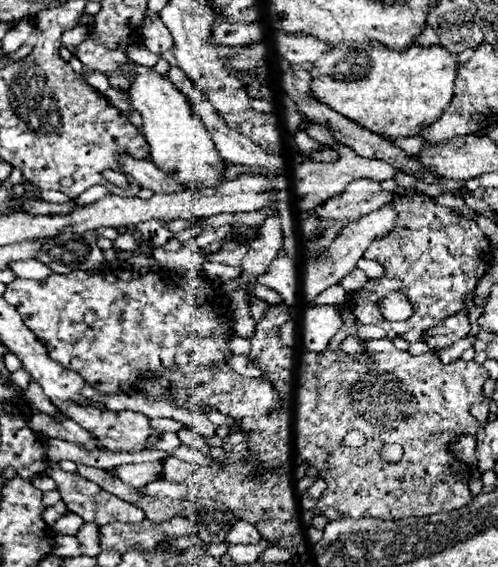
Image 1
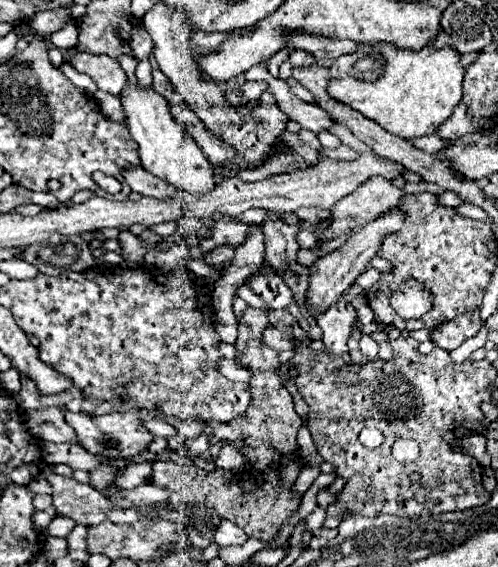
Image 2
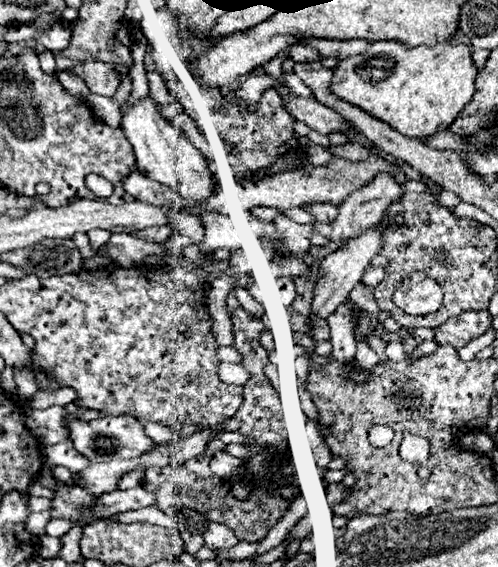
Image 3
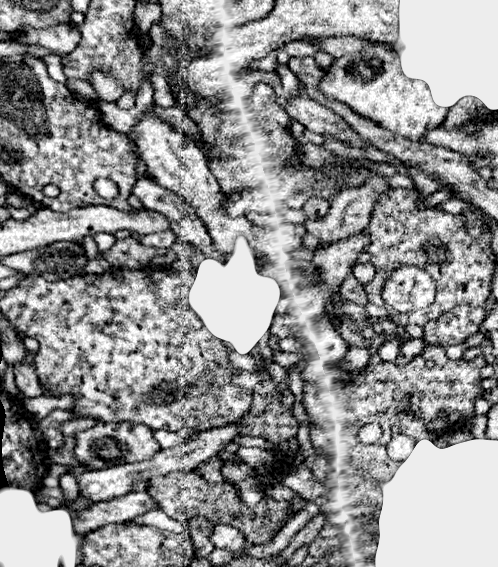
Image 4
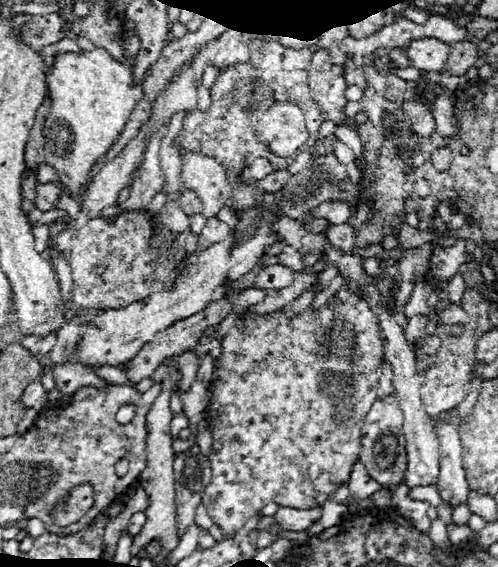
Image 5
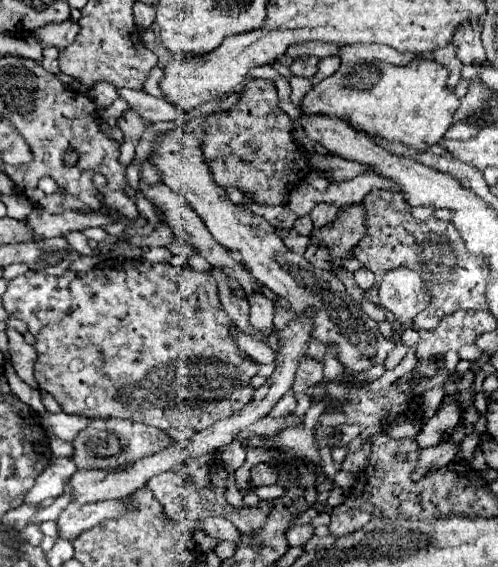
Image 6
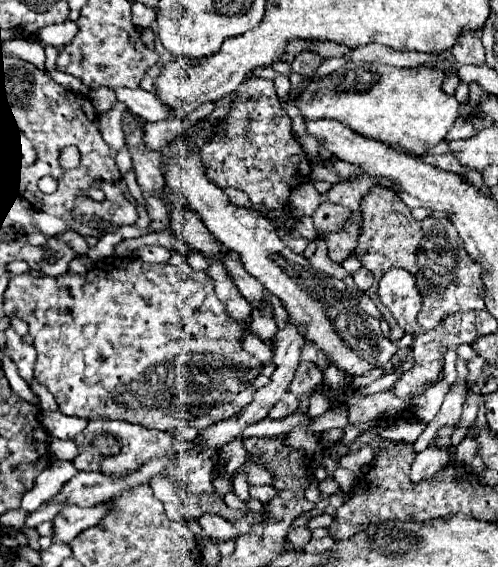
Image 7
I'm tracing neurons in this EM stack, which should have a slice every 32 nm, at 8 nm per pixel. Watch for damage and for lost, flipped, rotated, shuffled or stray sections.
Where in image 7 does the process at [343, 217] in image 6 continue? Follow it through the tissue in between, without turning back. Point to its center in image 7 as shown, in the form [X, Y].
[341, 245]

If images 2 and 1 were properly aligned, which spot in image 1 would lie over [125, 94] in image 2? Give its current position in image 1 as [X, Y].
[139, 92]

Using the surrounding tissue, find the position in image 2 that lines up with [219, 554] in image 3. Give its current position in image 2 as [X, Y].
[228, 551]

